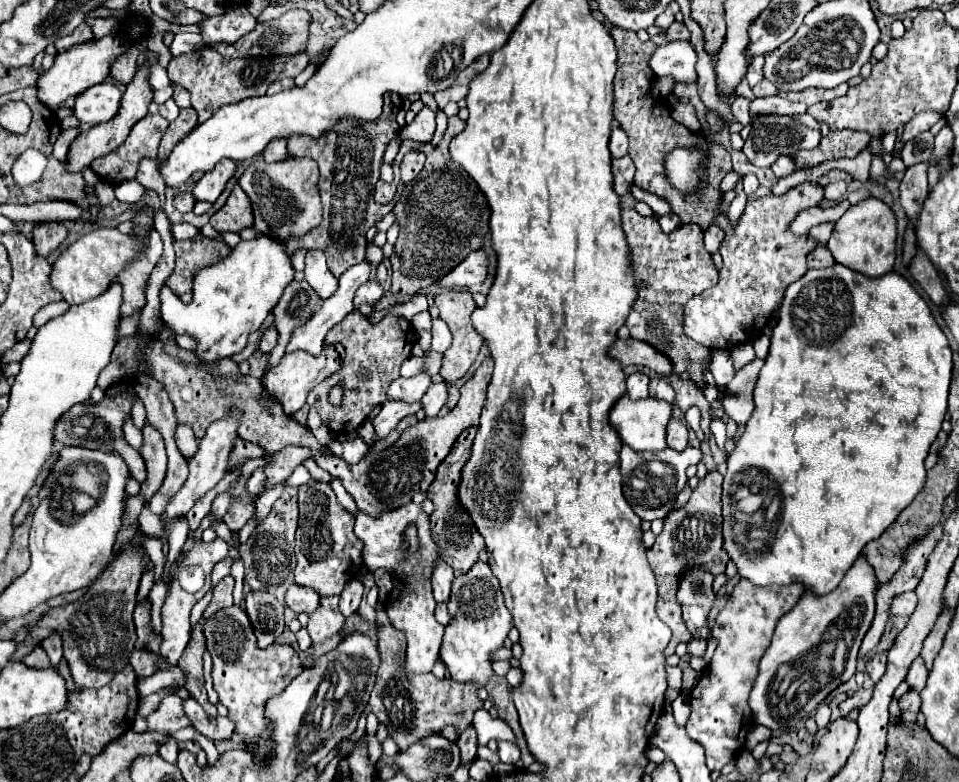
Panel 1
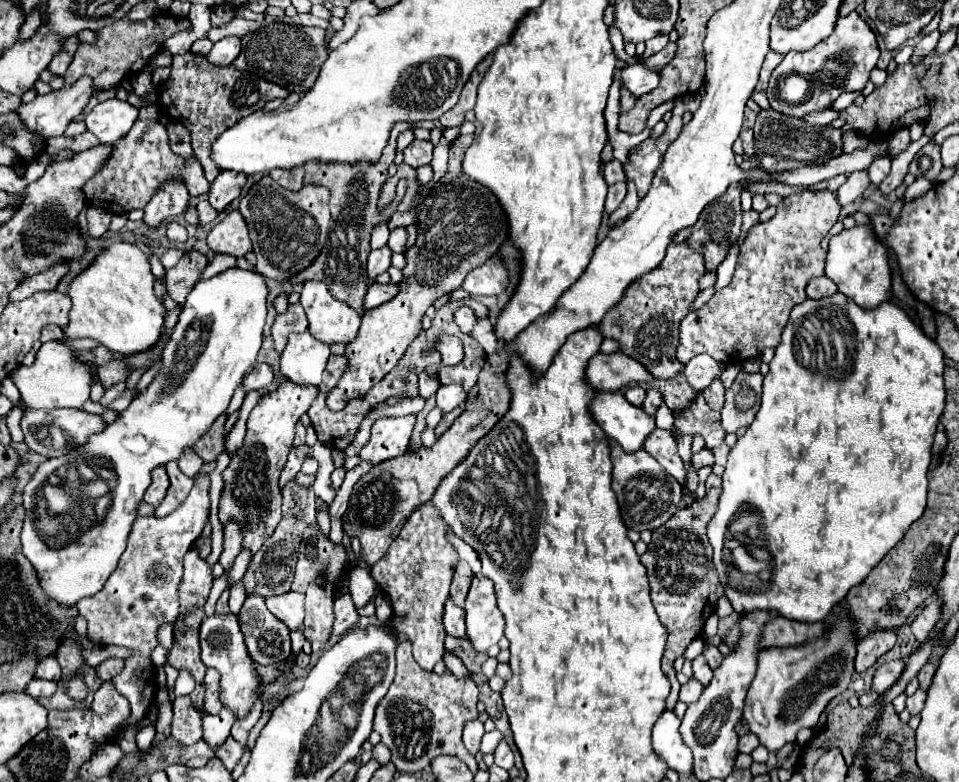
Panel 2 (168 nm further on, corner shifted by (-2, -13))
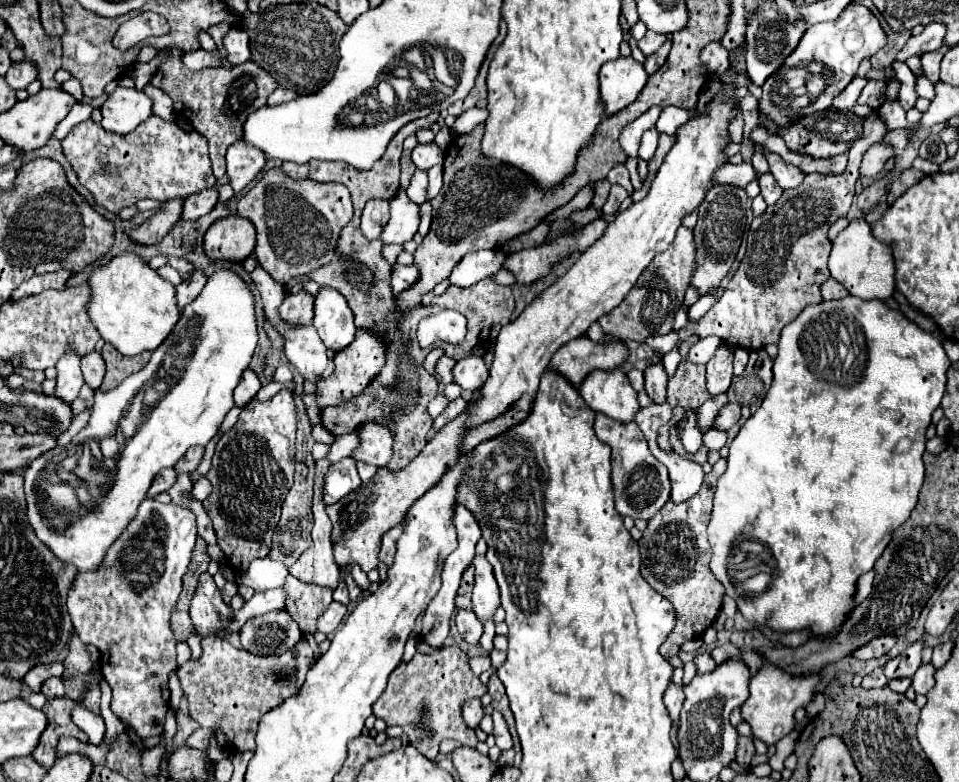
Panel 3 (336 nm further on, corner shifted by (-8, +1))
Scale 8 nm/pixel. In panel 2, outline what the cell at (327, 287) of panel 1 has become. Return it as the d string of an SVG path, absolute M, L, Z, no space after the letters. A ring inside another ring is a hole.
M309 281L301 289L301 305L309 319L309 333L325 343L351 343L359 331L361 315L327 293L325 283Z

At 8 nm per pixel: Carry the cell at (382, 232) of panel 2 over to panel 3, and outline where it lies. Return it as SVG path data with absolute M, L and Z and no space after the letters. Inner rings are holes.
M373 199L365 205L363 217L361 217L361 231L365 237L377 239L383 231L383 227L389 221L389 201L385 199Z

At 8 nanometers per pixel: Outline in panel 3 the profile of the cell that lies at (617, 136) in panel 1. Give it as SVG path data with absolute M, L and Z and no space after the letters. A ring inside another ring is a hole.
M623 163L615 165L615 167L609 171L607 179L609 179L609 183L619 183L619 185L623 185L629 193L633 193L633 185L631 185L631 179L629 179L629 171L627 171L627 167L625 167Z

